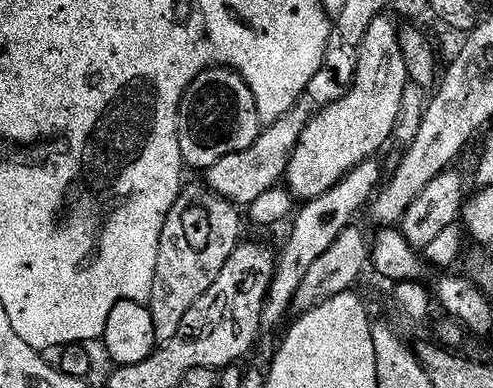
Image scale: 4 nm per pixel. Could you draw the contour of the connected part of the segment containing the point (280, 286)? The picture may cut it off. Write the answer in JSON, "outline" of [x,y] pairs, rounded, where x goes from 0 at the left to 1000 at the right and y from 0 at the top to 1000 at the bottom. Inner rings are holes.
{"outline":[[[761,410],[734,415],[722,436],[708,441],[704,456],[696,456],[667,492],[659,492],[659,503],[621,521],[613,531],[615,541],[609,536],[596,552],[594,567],[588,572],[588,580],[592,577],[590,603],[584,606],[582,624],[574,631],[574,652],[570,642],[564,655],[554,729],[546,740],[546,760],[538,771],[535,851],[558,848],[574,825],[578,825],[576,830],[584,825],[582,804],[586,809],[592,804],[602,740],[611,740],[611,719],[619,719],[627,688],[635,688],[637,673],[649,657],[659,657],[659,647],[667,647],[675,616],[684,616],[684,606],[692,606],[692,595],[700,595],[704,582],[722,567],[720,549],[732,546],[734,539],[738,546],[740,531],[759,510],[781,456],[781,448],[777,451],[769,438],[765,418],[767,412]]]}

